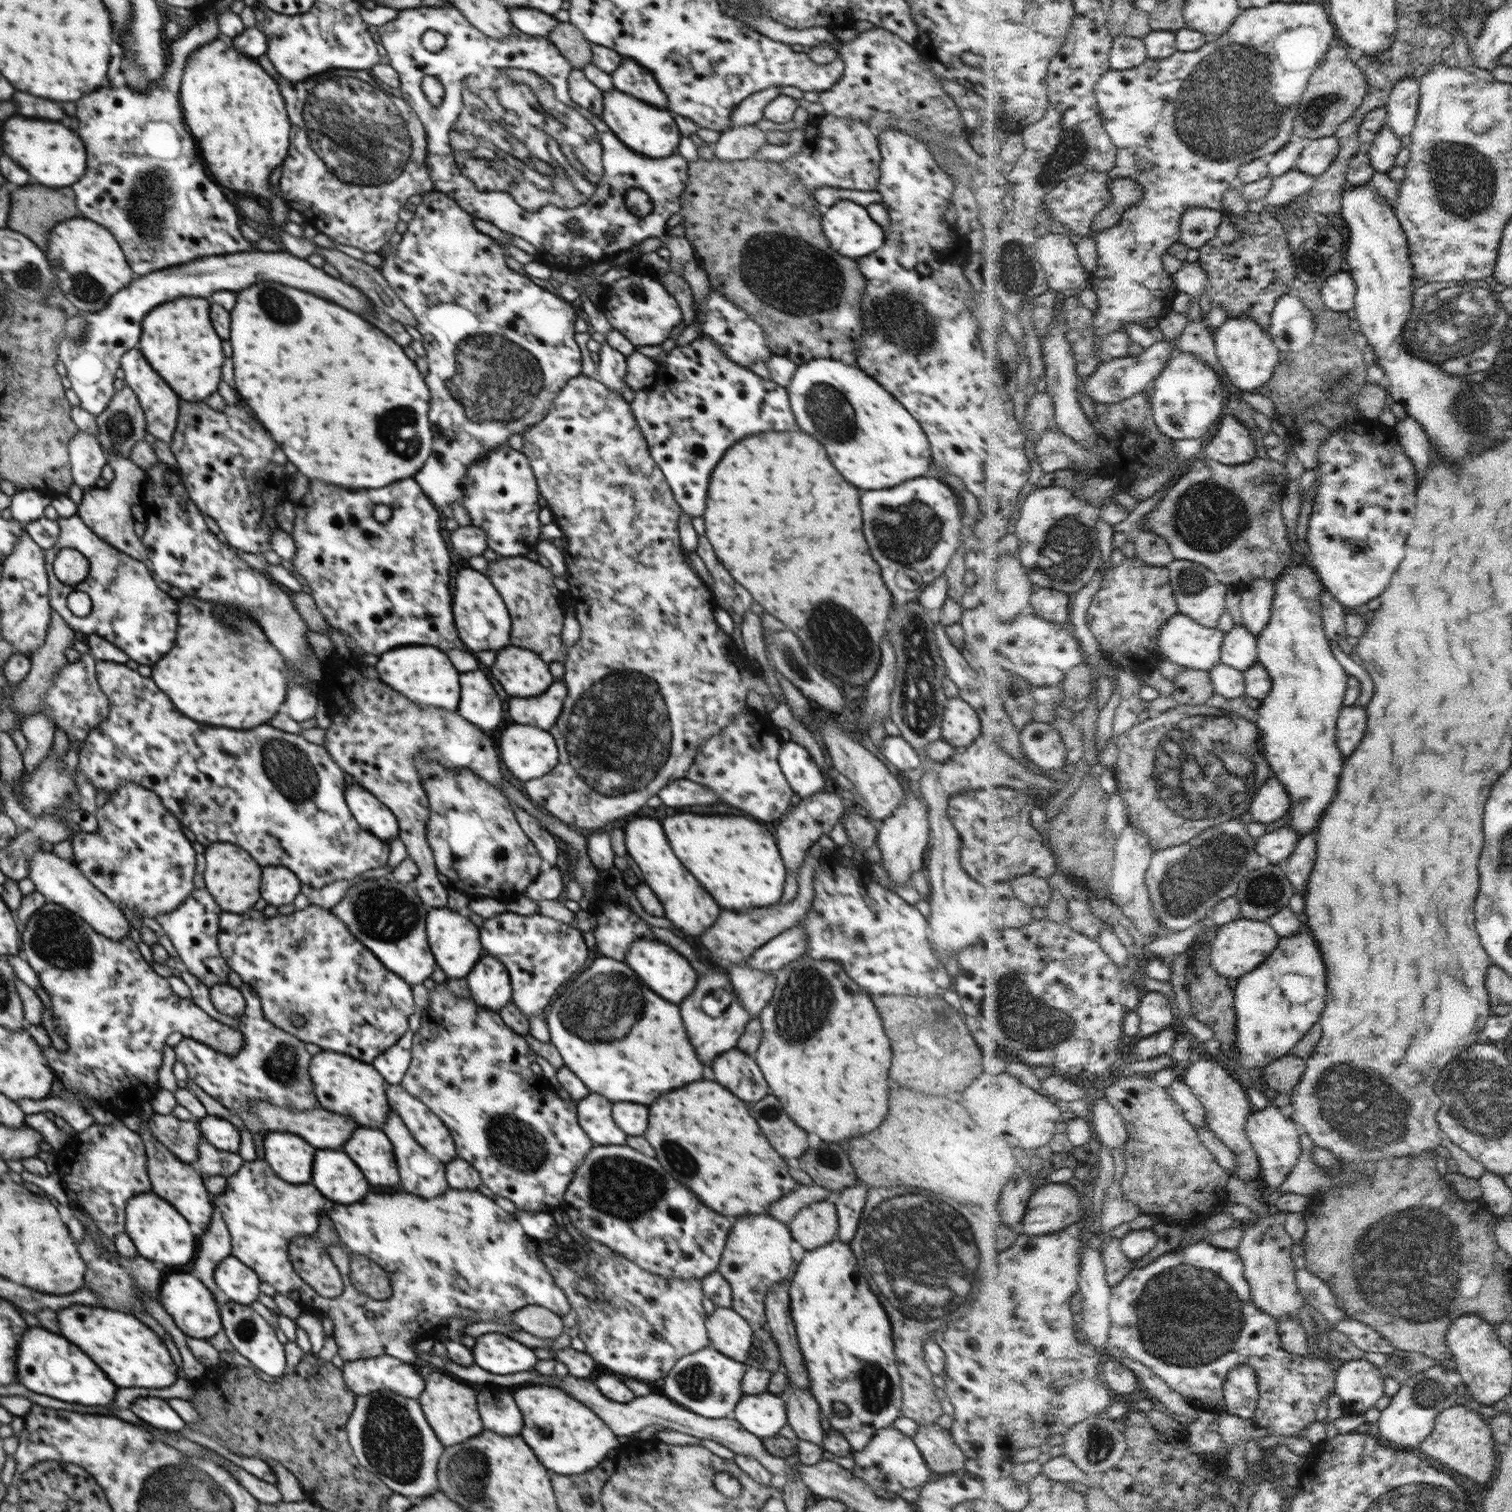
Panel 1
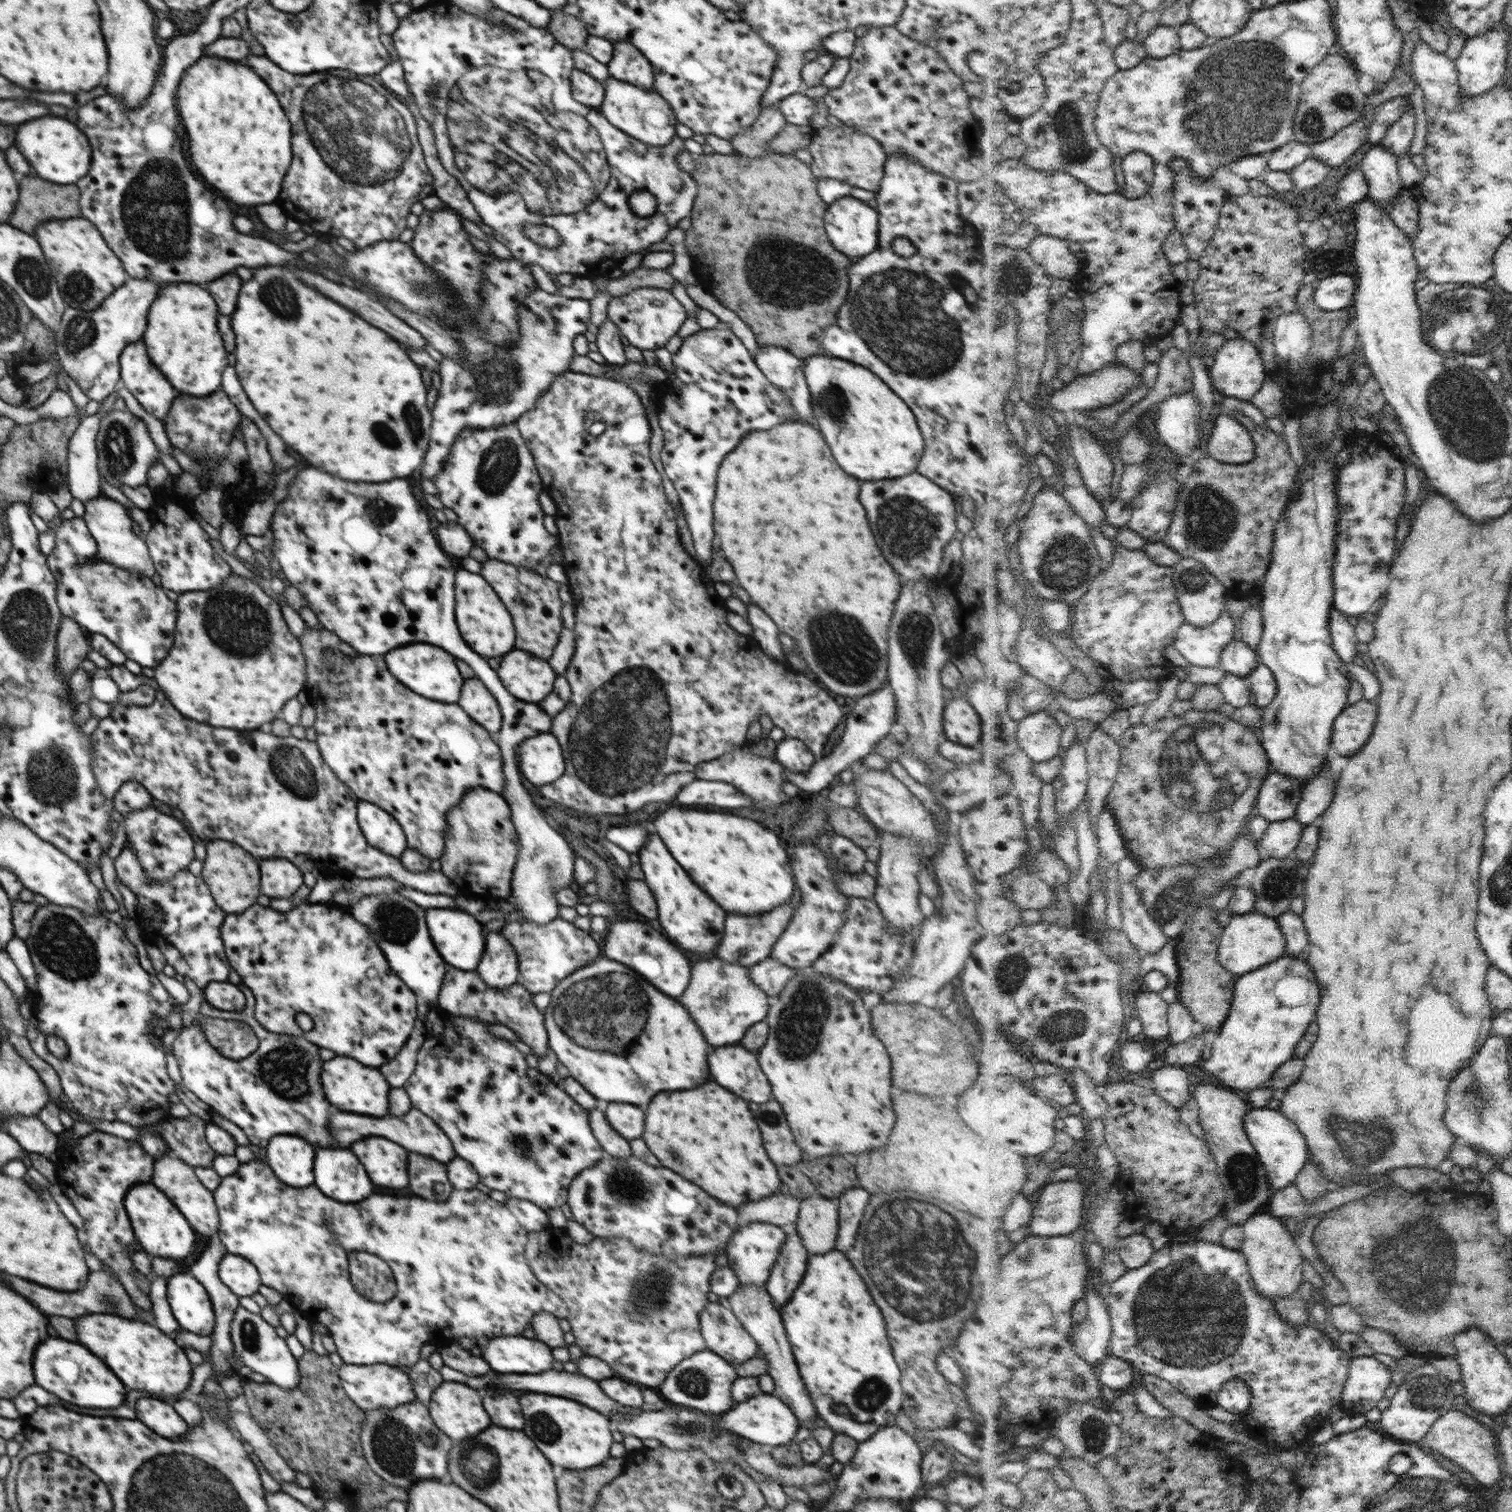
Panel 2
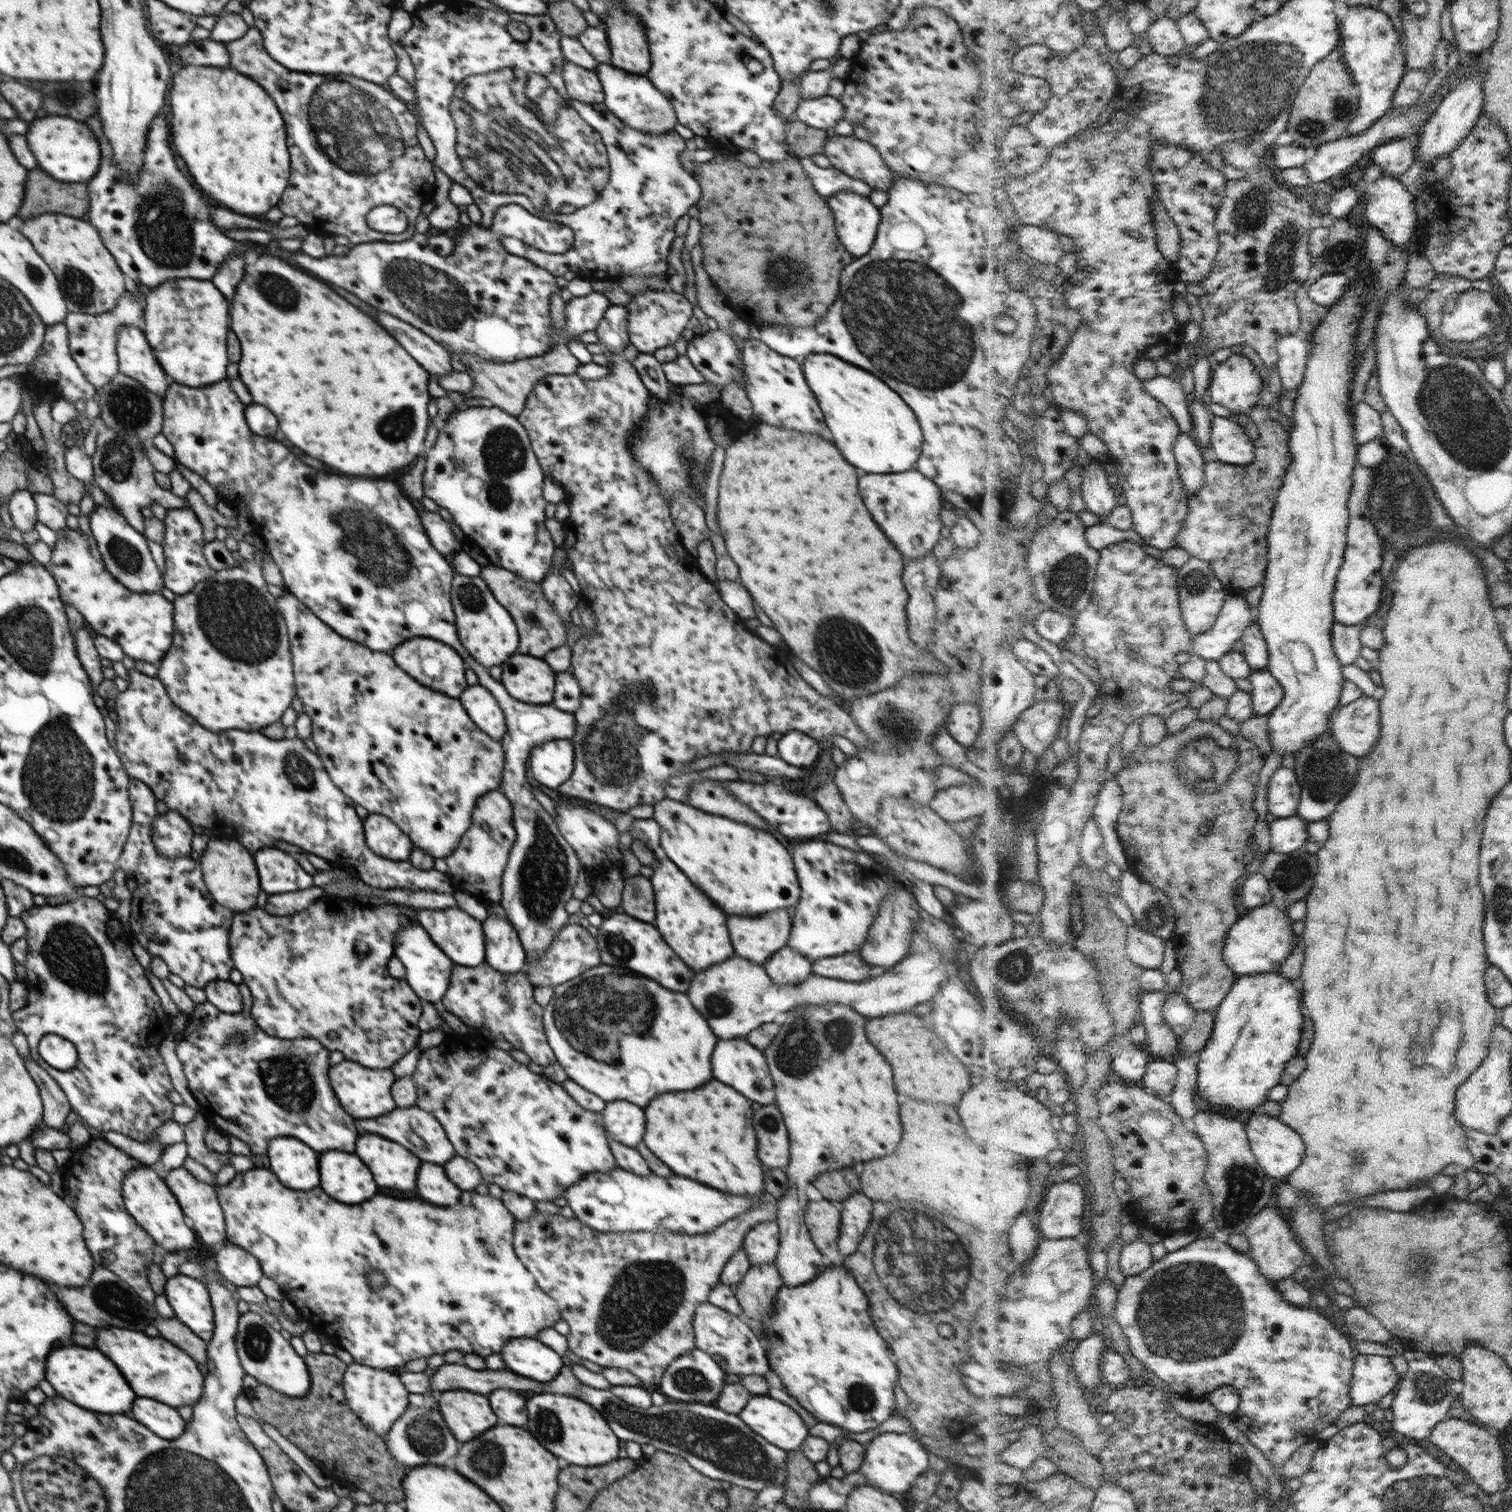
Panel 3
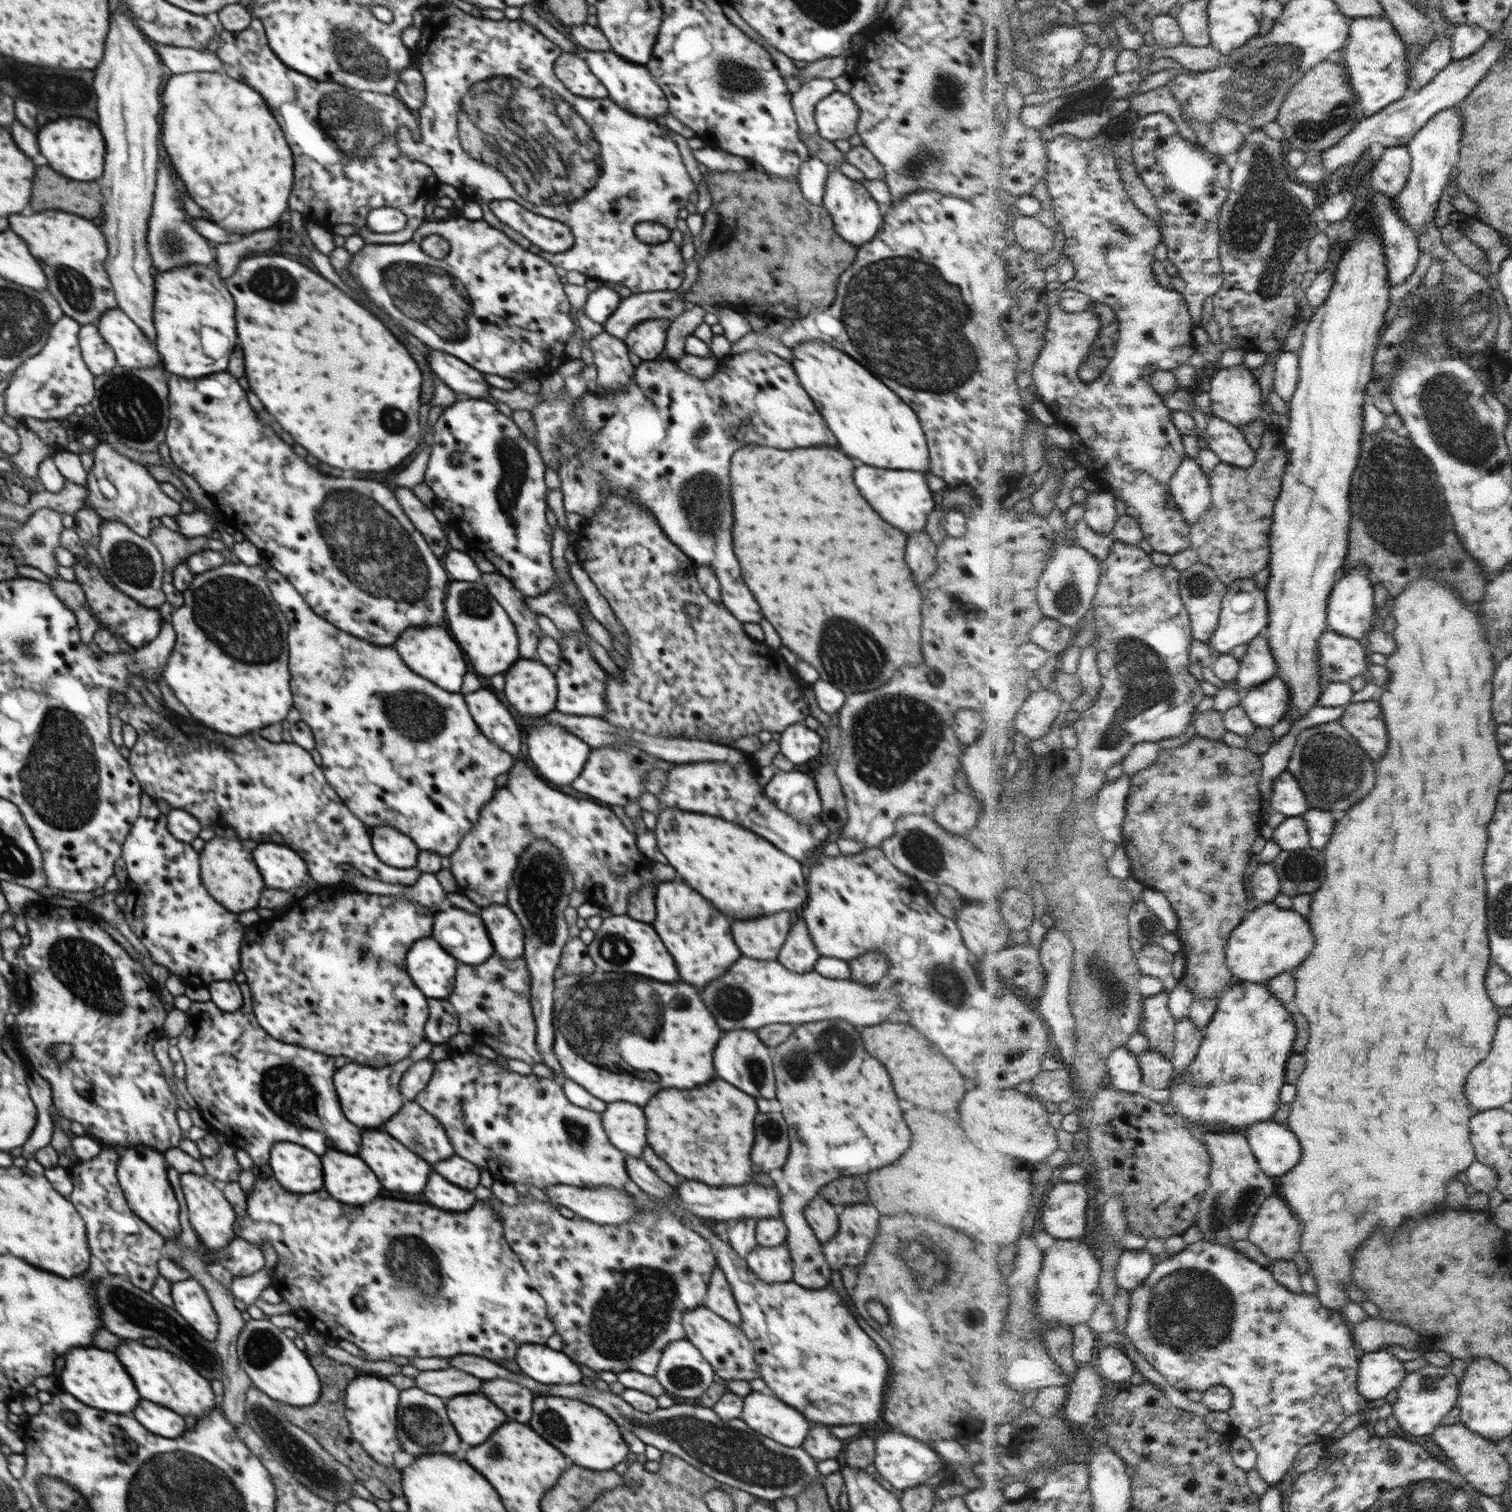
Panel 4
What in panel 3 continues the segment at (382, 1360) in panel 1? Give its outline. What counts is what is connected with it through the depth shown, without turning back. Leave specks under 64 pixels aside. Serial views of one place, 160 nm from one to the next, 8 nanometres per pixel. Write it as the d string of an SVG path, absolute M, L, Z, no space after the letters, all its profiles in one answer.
M352 1362L347 1365L342 1384L351 1411L373 1433L384 1439L392 1425L408 1408L408 1390L400 1381L399 1374L393 1370L380 1370Z

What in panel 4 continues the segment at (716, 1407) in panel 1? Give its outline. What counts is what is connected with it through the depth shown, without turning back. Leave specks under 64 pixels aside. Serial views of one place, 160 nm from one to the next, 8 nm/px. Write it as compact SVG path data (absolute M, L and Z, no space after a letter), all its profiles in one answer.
M688 1339L666 1345L655 1378L668 1394L682 1398L698 1398L718 1380L712 1365Z

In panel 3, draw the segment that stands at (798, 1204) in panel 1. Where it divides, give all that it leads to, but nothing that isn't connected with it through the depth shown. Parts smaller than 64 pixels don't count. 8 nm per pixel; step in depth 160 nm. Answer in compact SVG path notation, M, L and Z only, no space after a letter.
M774 1199L763 1201L759 1206L753 1206L748 1212L743 1212L734 1219L726 1221L723 1225L715 1228L711 1233L699 1235L687 1235L673 1233L664 1229L659 1231L640 1232L598 1232L584 1224L576 1217L566 1218L560 1213L548 1214L536 1211L529 1219L521 1221L515 1219L513 1223L513 1248L516 1257L522 1265L534 1276L536 1285L544 1292L548 1293L557 1303L560 1309L560 1319L568 1323L571 1332L568 1332L567 1343L570 1352L583 1359L584 1362L592 1362L601 1367L619 1368L630 1371L644 1385L658 1385L668 1365L679 1356L691 1351L695 1347L693 1320L696 1308L700 1304L707 1302L709 1292L712 1287L719 1283L719 1279L724 1267L729 1259L741 1248L745 1234L759 1222L774 1221L777 1218L777 1201Z

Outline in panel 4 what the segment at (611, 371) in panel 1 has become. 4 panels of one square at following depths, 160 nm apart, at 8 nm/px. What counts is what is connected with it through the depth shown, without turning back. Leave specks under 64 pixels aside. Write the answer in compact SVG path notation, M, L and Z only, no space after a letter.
M643 291L623 298L604 323L604 331L624 340L636 324L650 319L675 319L686 311L684 295L674 291Z

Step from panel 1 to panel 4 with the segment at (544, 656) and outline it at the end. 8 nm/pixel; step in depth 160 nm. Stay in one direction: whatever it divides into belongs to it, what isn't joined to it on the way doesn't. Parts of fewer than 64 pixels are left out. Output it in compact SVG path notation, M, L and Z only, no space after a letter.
M493 572L481 573L480 581L511 618L519 638L519 653L522 659L536 659L539 640L545 635L536 623L538 614L525 604L525 598L504 575Z

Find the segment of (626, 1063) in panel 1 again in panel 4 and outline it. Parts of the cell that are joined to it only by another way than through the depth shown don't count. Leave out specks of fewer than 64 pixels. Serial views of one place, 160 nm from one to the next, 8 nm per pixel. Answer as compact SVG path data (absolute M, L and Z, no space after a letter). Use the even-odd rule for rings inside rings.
M596 970L587 977L580 979L576 985L570 986L569 988L561 990L556 994L555 1003L553 1008L553 1022L555 1028L555 1038L554 1038L554 1052L556 1053L556 1058L562 1067L562 1072L564 1074L563 1079L570 1079L583 1086L590 1094L593 1094L596 1098L603 1100L605 1103L611 1102L632 1102L636 1106L646 1106L646 1102L656 1094L660 1092L662 1088L694 1088L698 1084L706 1084L712 1076L714 1076L714 1064L712 1064L712 1056L714 1056L714 1048L716 1048L716 1042L720 1040L722 1036L722 1030L720 1026L716 1024L714 1016L704 1008L698 992L688 986L688 984L662 984L662 982L656 982L656 980L650 980L650 978L644 978L644 976L632 976L632 974L626 974L622 972L603 972L601 970ZM624 1034L624 1056L628 1056L628 1064L630 1066L662 1066L662 1076L660 1080L640 1080L636 1076L628 1076L628 1074L614 1074L616 1070L622 1070L622 1064L624 1064L624 1059L620 1056L616 1044L618 1040L622 1038Z

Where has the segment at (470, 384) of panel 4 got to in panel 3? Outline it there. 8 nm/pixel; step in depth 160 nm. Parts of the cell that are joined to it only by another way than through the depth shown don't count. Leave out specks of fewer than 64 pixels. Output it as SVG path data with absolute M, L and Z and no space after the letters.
M378 312L376 320L412 354L412 358L432 377L446 376L455 371L450 364L451 354L446 352L439 342L424 334L420 329L386 312Z

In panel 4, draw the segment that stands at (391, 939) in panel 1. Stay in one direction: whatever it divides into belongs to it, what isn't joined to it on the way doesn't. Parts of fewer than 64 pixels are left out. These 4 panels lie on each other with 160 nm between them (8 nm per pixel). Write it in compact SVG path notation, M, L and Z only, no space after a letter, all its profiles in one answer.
M432 936L417 940L406 957L412 982L428 998L448 999L455 984L458 961Z

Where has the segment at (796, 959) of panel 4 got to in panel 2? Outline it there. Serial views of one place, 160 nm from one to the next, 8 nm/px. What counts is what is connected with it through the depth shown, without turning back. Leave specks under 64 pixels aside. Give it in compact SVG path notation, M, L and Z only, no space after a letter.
M772 957L749 967L749 975L754 984L768 996L782 992L784 986L797 975L797 971Z

